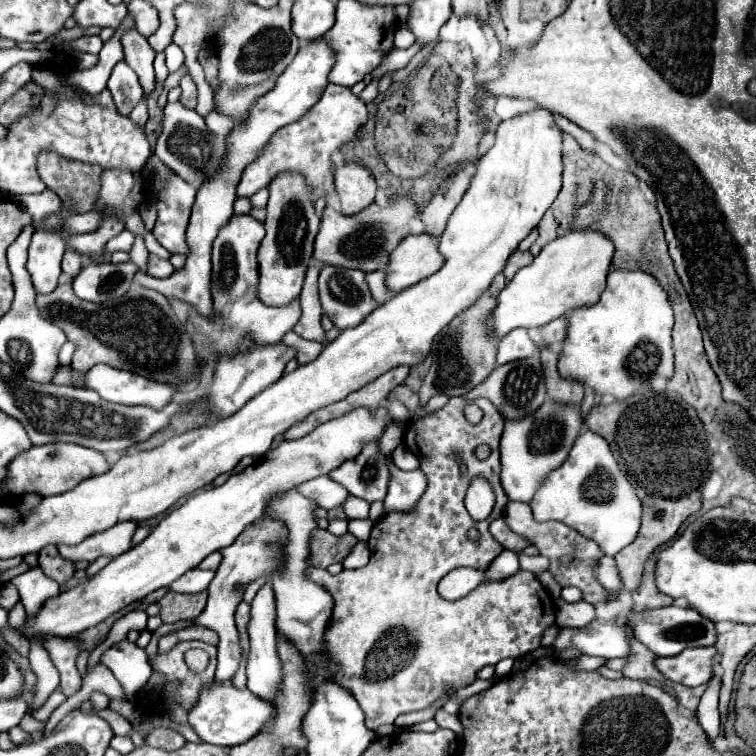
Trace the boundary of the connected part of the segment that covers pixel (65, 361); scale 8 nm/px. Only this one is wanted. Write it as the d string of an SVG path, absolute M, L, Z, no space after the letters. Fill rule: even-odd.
M67 341L59 351L58 361L60 366L69 365L72 359L72 356L75 352L76 346L70 341Z

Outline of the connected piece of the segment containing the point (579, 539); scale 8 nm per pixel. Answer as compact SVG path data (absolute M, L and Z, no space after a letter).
M508 503L506 509L504 509L504 521L508 523L508 527L514 531L514 533L520 533L524 535L526 539L530 539L538 551L546 557L550 557L550 573L554 575L554 579L566 587L566 585L576 585L582 595L584 595L584 601L586 603L600 603L600 601L608 601L608 591L594 579L594 567L598 563L598 559L602 557L600 553L600 547L582 537L580 533L576 533L574 529L570 529L568 525L560 523L560 521L546 521L546 523L536 523L532 519L532 511L530 511L530 505L528 503Z

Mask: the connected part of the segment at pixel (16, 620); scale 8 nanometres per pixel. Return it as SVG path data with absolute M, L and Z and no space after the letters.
M18 602L12 610L8 612L8 623L14 629L20 629L26 621L26 612L21 602Z

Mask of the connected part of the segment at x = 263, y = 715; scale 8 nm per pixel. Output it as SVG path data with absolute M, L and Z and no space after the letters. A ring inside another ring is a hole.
M212 683L202 693L194 709L188 713L188 721L192 729L202 737L202 741L212 745L242 745L256 737L274 717L274 707L264 703L262 699L256 699L248 689L240 691L232 683Z

